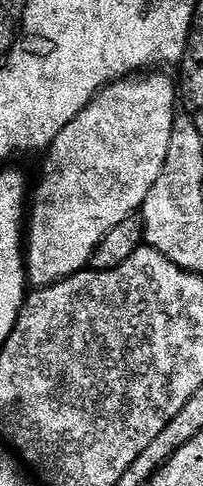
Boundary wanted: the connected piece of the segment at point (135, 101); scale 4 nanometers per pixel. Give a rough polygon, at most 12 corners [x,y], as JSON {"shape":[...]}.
{"shape":[[113,81],[45,150],[35,290],[83,272],[164,171],[180,101]]}

